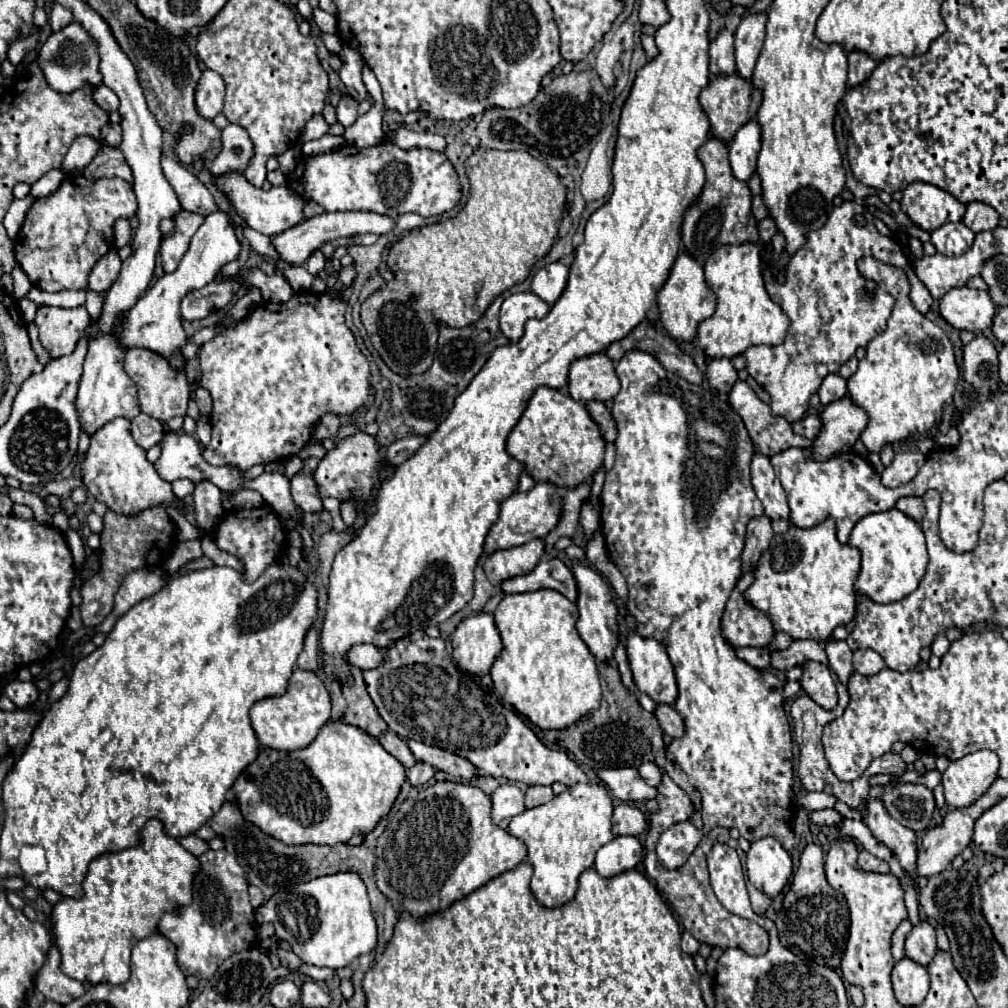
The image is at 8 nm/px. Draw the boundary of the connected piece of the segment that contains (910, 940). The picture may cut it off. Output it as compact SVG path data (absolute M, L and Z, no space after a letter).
M924 920L912 928L910 936L906 938L906 956L920 966L928 966L936 954L936 932L934 926Z

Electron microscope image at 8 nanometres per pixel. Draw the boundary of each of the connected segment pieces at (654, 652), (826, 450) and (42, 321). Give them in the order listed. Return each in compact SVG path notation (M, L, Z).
M630 630L626 652L634 674L636 688L648 694L656 704L674 704L678 698L678 686L674 668L664 646L656 640L642 638Z
M848 396L838 402L830 402L830 406L822 410L820 418L822 434L818 434L818 438L812 440L814 446L810 446L810 456L820 462L834 458L834 454L850 452L868 424L866 412L854 406Z
M40 306L34 322L40 332L40 342L48 350L50 358L60 358L72 354L84 328L90 324L90 314L84 306L68 310L56 306Z

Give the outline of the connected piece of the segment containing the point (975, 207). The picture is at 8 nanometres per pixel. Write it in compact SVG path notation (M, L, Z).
M970 202L966 206L966 214L962 222L972 230L972 232L984 232L984 230L994 230L1000 222L998 212L982 202Z

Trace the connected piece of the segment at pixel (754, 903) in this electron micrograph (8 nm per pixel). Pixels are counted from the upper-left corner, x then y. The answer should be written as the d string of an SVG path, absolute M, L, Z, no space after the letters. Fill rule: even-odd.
M741 862L741 864L746 879L746 886L749 893L752 910L754 910L754 912L758 912L758 914L762 914L762 912L766 912L766 908L772 904L772 900L770 900L766 894L758 892L758 890L756 890L756 888L749 883L745 867L746 862Z

